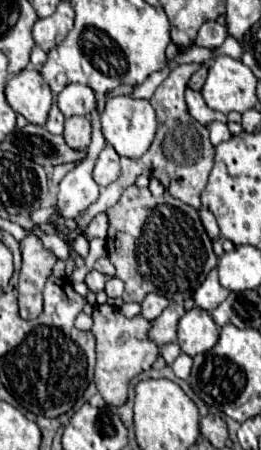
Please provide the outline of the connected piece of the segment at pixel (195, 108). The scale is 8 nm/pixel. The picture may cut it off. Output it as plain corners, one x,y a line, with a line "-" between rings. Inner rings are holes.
187,88
185,100
187,100
187,108
189,108
191,116
193,116
197,122
203,122
203,124
211,124
211,122
215,122
215,120
227,122
227,116
225,116
225,114
221,114
221,112
217,112
217,110
211,110
211,108
205,104
205,100
203,100
203,96
201,96
199,90

